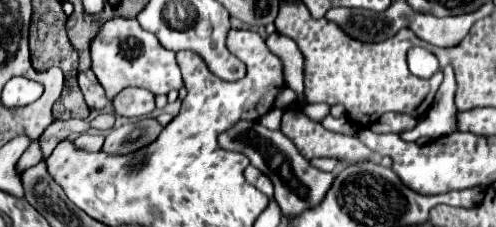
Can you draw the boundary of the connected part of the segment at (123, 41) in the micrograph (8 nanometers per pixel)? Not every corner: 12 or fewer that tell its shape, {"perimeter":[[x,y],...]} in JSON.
{"perimeter":[[137,19],[107,21],[91,71],[109,99],[125,87],[183,87],[175,53]]}

